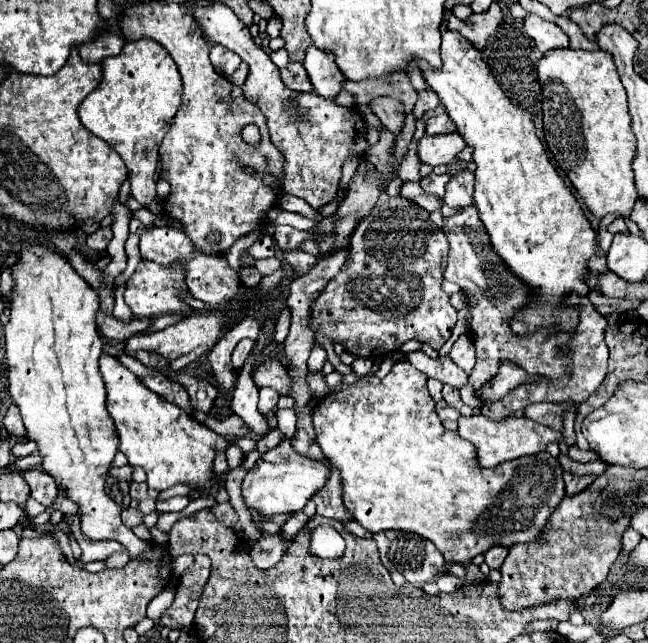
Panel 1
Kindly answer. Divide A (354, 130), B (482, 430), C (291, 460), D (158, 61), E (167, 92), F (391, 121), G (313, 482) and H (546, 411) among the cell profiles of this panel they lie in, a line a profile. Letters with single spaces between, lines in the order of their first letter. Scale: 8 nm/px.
A
B
C G
D E
F
H

